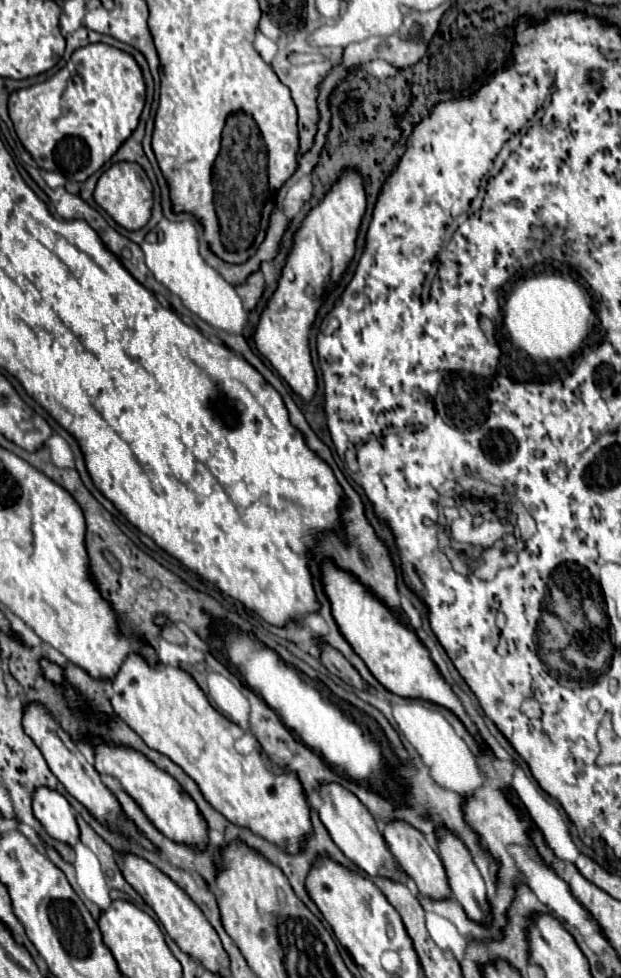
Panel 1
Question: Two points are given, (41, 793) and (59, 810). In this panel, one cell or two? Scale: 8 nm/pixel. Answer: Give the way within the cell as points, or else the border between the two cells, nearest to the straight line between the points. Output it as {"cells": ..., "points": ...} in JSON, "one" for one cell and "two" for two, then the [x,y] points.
{"cells":"one","points":[[50,802]]}

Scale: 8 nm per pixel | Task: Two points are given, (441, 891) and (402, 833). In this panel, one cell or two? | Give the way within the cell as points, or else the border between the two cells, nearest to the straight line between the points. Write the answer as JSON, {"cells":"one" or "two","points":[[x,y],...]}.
{"cells":"one","points":[[428,875],[408,851]]}

